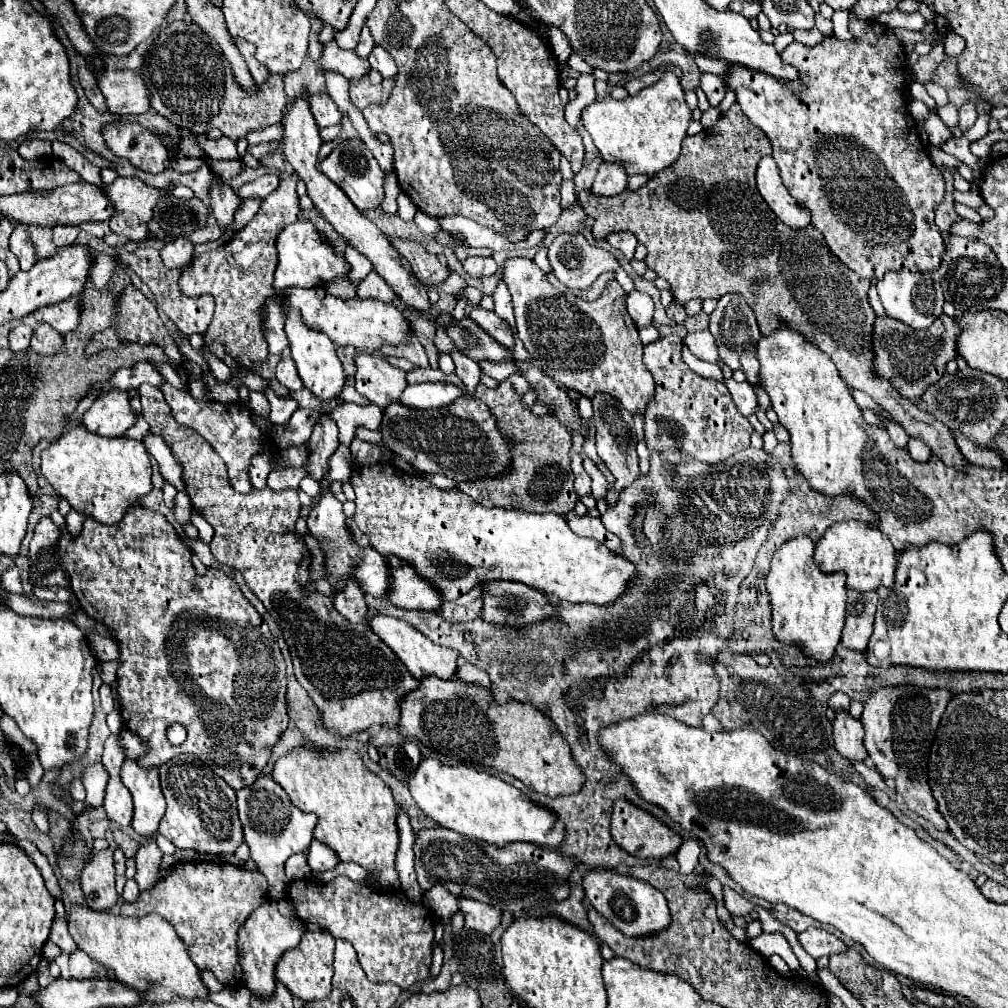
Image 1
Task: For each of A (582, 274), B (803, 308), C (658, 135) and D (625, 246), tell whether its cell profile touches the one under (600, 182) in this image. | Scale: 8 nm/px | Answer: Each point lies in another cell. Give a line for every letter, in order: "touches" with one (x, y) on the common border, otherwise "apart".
A: apart
B: touches (606, 195)
C: touches (620, 163)
D: apart

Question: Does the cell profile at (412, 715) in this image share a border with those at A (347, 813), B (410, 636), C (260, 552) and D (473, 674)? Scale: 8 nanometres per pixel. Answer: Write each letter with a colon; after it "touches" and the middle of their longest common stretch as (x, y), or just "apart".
A: apart
B: touches (438, 677)
C: touches (401, 701)
D: touches (473, 682)

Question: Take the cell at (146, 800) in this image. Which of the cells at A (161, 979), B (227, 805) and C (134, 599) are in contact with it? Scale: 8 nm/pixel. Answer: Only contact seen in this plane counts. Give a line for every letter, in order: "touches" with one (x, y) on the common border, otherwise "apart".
A: apart
B: touches (163, 796)
C: touches (146, 767)

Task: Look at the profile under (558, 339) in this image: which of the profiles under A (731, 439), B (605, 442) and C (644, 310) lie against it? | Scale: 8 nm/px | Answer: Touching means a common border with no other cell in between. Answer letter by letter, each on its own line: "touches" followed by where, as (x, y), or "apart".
A: touches (651, 376)
B: touches (614, 399)
C: touches (629, 313)

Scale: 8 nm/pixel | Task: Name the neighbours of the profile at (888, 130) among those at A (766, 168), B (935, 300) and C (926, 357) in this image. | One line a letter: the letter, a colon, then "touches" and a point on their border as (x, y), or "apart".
A: touches (788, 190)
B: touches (904, 270)
C: apart

